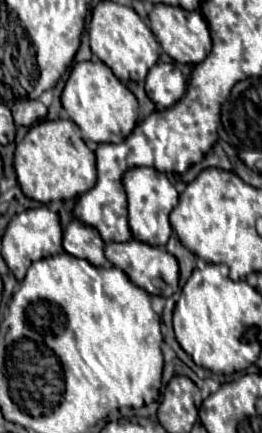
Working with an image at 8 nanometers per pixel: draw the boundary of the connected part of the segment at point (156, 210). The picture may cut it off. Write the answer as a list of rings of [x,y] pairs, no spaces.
[[[130,168],[124,178],[124,190],[128,196],[128,218],[130,230],[136,240],[146,242],[150,246],[164,246],[172,234],[168,214],[178,204],[178,192],[168,180],[168,176],[154,168]]]

